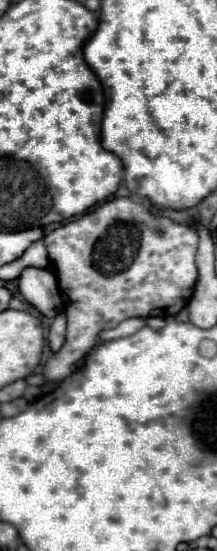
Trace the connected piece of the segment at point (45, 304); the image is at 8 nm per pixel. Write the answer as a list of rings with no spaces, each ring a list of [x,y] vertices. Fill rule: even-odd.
[[[26,267],[18,279],[18,287],[22,297],[36,307],[44,317],[56,317],[58,309],[62,309],[62,299],[58,291],[58,283],[54,275],[46,269]]]

